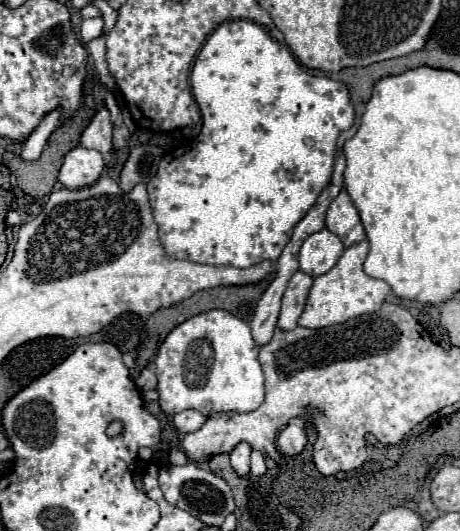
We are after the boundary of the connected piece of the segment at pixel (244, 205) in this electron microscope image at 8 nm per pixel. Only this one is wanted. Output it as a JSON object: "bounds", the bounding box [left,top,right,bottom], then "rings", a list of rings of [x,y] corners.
{"bounds":[147,19,355,269],"rings":[[[249,19],[225,21],[211,33],[211,37],[205,41],[205,45],[199,51],[195,65],[191,69],[191,89],[193,89],[193,97],[195,97],[195,101],[201,109],[201,115],[203,115],[203,127],[201,127],[199,139],[195,143],[195,147],[191,147],[187,153],[177,157],[177,161],[171,163],[171,167],[169,167],[169,161],[163,161],[157,175],[147,183],[153,217],[155,217],[155,223],[159,225],[161,245],[165,247],[167,255],[173,259],[183,259],[183,261],[191,261],[191,263],[205,263],[205,265],[231,265],[231,267],[247,269],[247,267],[261,263],[265,259],[275,261],[281,255],[283,247],[289,243],[293,227],[305,217],[305,213],[317,201],[319,193],[331,181],[337,137],[343,131],[347,131],[355,121],[355,111],[353,111],[351,101],[349,101],[349,91],[339,81],[333,81],[329,77],[321,77],[321,75],[305,73],[303,67],[295,61],[295,57],[289,53],[287,47],[279,45],[261,25],[257,25],[255,21],[249,21]]]}

